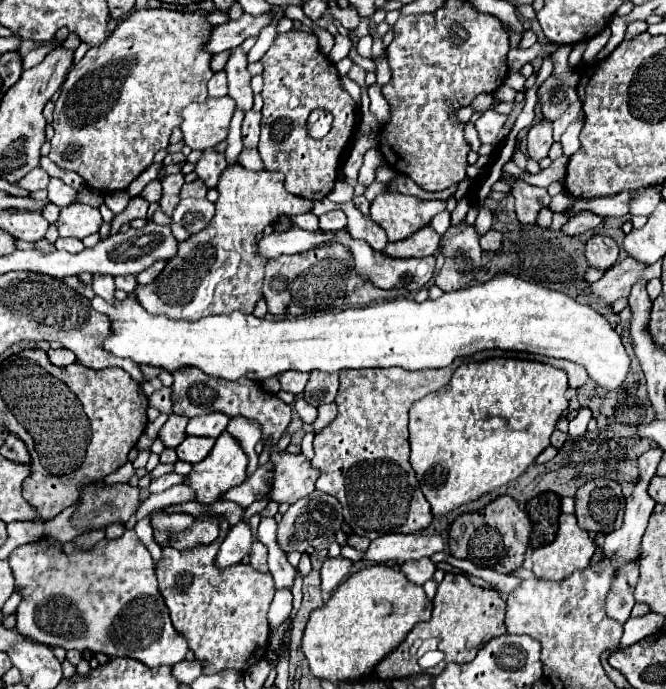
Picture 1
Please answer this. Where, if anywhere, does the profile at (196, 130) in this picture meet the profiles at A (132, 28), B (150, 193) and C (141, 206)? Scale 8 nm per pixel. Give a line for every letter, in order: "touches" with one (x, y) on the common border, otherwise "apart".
A: touches (188, 105)
B: apart
C: apart

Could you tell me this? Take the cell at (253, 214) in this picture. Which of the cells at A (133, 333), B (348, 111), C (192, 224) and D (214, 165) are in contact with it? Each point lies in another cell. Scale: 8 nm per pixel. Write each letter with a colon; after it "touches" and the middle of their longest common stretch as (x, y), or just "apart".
A: touches (190, 320)
B: touches (285, 186)
C: touches (207, 224)
D: touches (220, 175)

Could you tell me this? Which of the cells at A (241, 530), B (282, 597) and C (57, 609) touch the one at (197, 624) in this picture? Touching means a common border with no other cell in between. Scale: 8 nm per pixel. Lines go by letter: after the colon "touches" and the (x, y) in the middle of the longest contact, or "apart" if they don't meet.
A: touches (217, 552)
B: touches (268, 611)
C: touches (168, 609)

